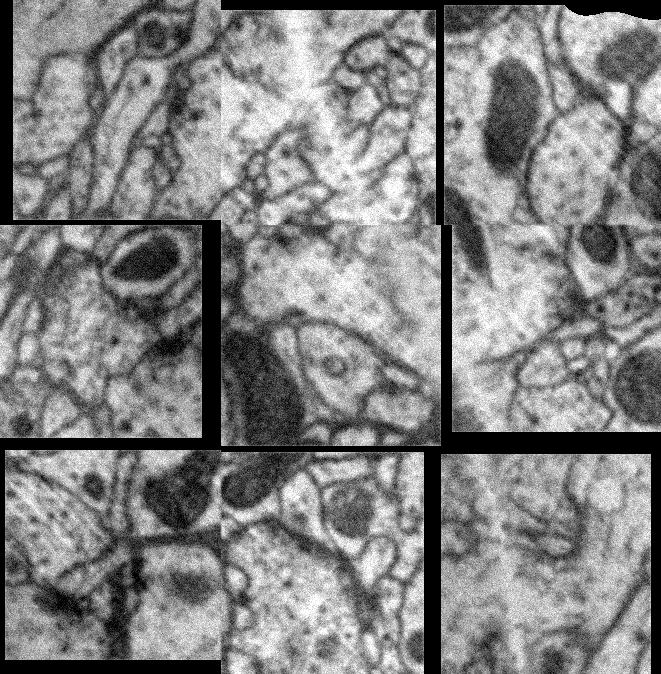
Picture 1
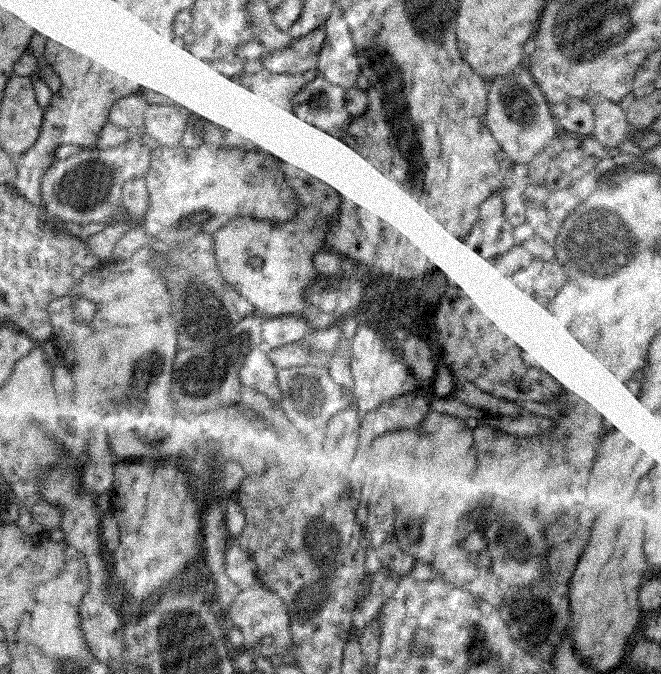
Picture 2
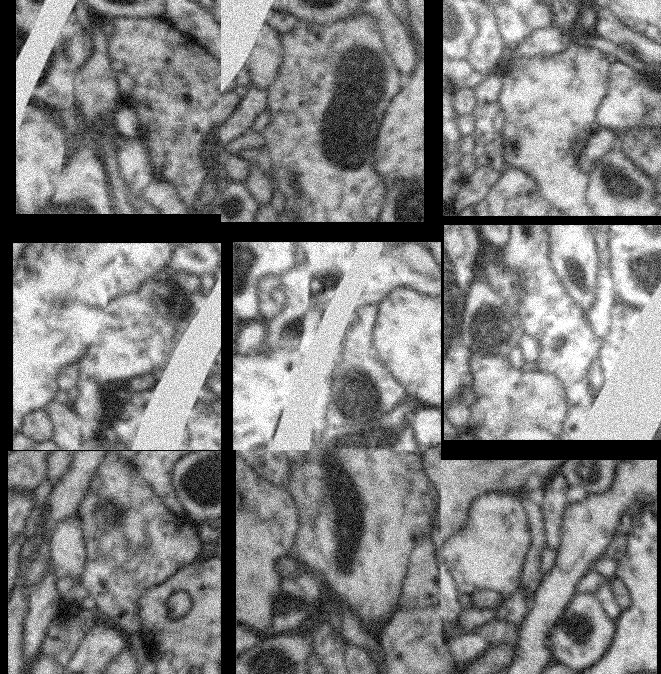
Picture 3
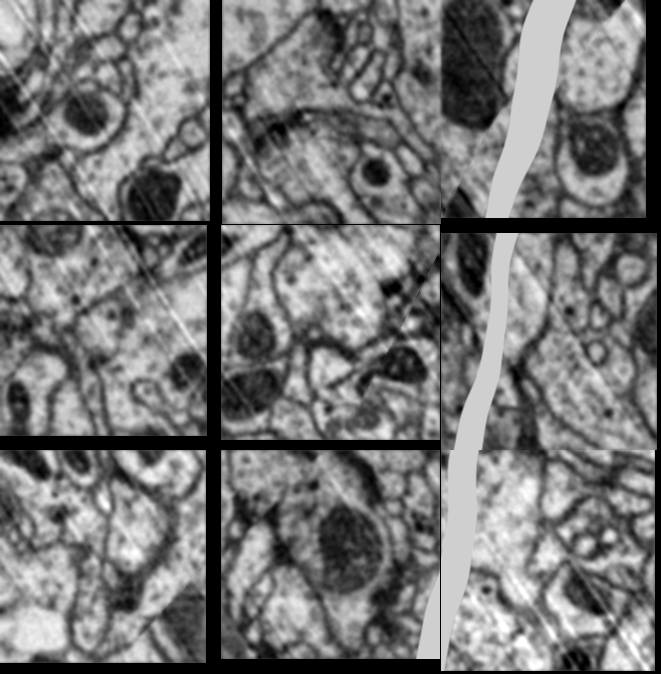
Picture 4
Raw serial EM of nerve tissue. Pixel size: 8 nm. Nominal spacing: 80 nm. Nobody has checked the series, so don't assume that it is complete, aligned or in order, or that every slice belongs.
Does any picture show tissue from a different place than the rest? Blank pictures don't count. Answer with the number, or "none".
none

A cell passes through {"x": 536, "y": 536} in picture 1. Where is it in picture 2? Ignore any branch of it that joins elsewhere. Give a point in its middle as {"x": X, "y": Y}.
{"x": 526, "y": 425}

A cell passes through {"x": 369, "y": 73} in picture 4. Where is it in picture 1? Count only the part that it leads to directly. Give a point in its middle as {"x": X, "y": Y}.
{"x": 389, "y": 134}

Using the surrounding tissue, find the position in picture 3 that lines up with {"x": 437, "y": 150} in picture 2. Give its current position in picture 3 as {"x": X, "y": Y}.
{"x": 371, "y": 494}

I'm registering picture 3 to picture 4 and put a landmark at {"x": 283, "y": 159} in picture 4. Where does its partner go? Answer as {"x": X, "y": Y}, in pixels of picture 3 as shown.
{"x": 132, "y": 419}

